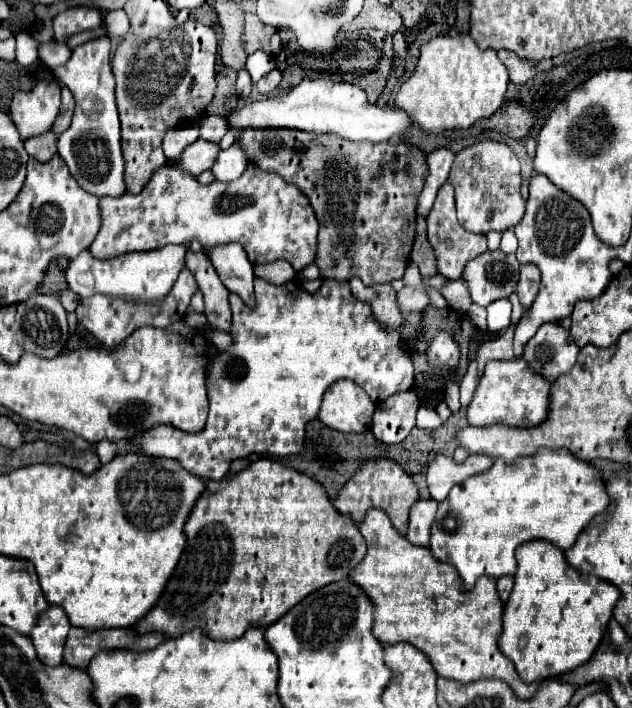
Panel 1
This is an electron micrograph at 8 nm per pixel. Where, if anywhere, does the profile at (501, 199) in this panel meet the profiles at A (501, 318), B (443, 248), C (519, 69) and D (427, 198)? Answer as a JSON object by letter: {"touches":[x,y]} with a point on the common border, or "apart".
{"A":"apart","B":{"touches":[457,216]},"C":"apart","D":{"touches":[451,166]}}

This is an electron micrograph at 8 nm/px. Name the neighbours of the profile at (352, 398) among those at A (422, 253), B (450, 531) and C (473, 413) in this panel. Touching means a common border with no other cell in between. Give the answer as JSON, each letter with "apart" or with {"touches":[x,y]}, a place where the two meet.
{"A":"apart","B":"apart","C":"apart"}

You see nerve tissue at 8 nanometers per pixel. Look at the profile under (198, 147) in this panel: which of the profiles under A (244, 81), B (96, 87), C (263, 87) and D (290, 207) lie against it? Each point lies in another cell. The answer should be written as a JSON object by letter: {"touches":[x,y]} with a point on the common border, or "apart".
{"A":"apart","B":"apart","C":"apart","D":{"touches":[186,172]}}

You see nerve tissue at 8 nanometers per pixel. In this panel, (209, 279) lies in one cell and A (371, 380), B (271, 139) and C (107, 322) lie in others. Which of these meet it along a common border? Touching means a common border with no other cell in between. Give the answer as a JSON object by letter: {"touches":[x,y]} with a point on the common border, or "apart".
{"A":{"touches":[231,312]},"B":"apart","C":{"touches":[194,277]}}

